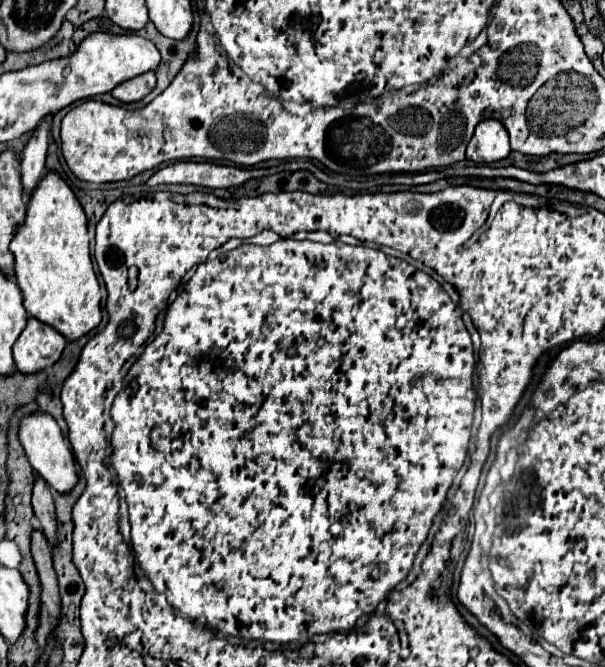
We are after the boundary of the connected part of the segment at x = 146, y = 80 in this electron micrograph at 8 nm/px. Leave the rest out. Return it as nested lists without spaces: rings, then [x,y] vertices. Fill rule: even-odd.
[[[149,70],[131,80],[117,84],[111,94],[121,102],[135,102],[135,100],[141,100],[153,86],[155,86],[155,72]]]

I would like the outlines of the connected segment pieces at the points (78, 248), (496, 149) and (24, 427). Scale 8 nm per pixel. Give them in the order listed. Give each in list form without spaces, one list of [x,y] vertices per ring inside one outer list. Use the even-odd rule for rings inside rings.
[[[53,170],[47,172],[47,176],[43,176],[37,188],[31,192],[31,198],[27,202],[27,214],[25,220],[15,230],[11,252],[15,256],[15,276],[23,292],[23,306],[33,318],[51,324],[67,340],[77,340],[101,324],[103,320],[101,287],[94,269],[91,246],[89,246],[87,216],[75,192],[57,172]]]
[[[497,118],[481,120],[471,142],[467,144],[467,160],[473,160],[475,164],[491,164],[503,160],[509,156],[509,152],[509,134]]]
[[[33,412],[29,416],[21,418],[19,424],[19,442],[25,448],[25,454],[31,462],[31,466],[35,468],[35,472],[55,490],[55,492],[69,492],[75,482],[77,482],[77,472],[75,472],[75,458],[69,452],[63,432],[59,428],[59,424],[55,422],[53,416],[45,414],[45,412]]]

